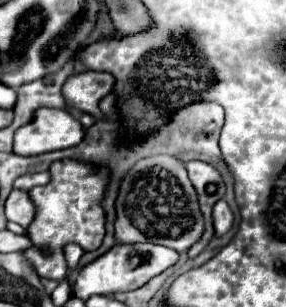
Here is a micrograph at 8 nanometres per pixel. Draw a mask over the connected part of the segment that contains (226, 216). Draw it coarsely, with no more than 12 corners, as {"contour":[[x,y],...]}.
{"contour":[[225,200],[213,208],[215,236],[233,226],[233,212]]}

